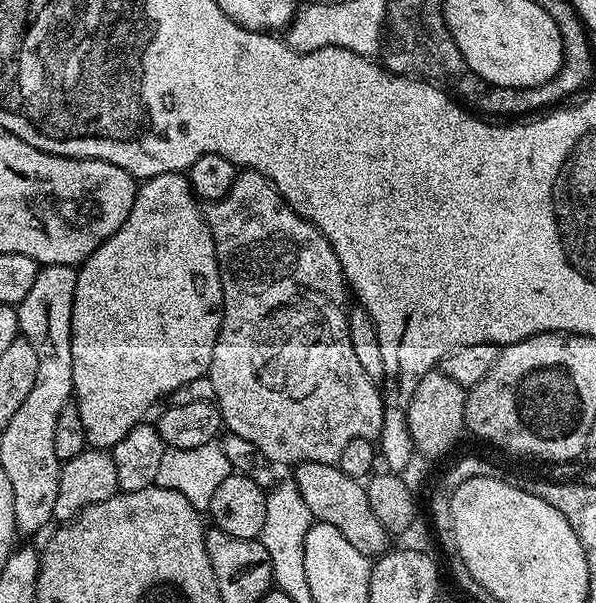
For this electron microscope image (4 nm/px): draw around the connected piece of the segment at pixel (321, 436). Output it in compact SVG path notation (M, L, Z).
M245 170L238 175L236 182L231 186L229 193L223 197L222 200L212 201L204 209L203 215L207 226L211 230L213 235L213 241L215 242L215 254L217 255L217 265L219 266L219 274L221 275L221 302L223 305L223 311L221 312L221 327L217 329L217 341L213 347L213 353L211 354L211 362L209 363L209 371L207 373L207 379L209 385L213 387L213 400L215 401L215 407L221 417L222 425L232 435L243 438L247 442L251 442L265 455L266 461L272 462L274 465L282 466L281 464L289 464L288 466L296 466L306 460L311 462L319 462L320 464L337 464L341 459L341 451L343 446L347 446L347 442L351 442L355 438L363 438L364 440L376 441L381 435L381 427L383 426L383 418L385 417L385 410L387 407L386 401L381 401L381 396L377 393L377 388L373 385L374 377L360 365L359 358L355 354L355 349L352 346L351 334L349 333L349 317L347 315L347 309L345 310L345 292L347 296L347 285L345 282L345 274L341 270L341 263L339 258L335 254L335 250L327 242L327 238L323 235L318 228L311 223L310 220L304 220L298 212L294 212L293 208L287 201L285 201L281 195L277 193L276 188L266 180L265 176L254 172L252 170Z

